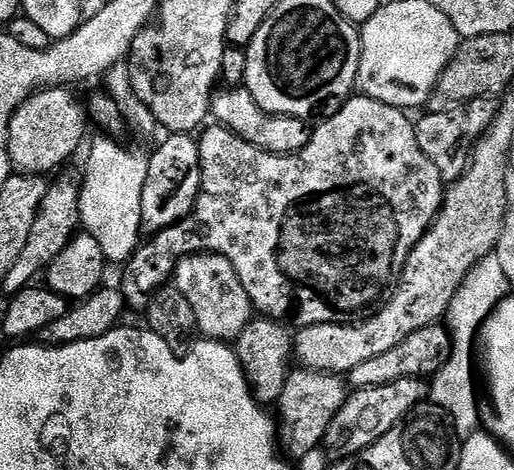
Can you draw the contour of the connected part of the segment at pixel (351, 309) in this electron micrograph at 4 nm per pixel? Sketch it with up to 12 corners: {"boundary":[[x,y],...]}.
{"boundary":[[354,96],[297,154],[202,129],[201,191],[119,288],[191,254],[262,315],[358,321],[447,183],[414,119]]}

